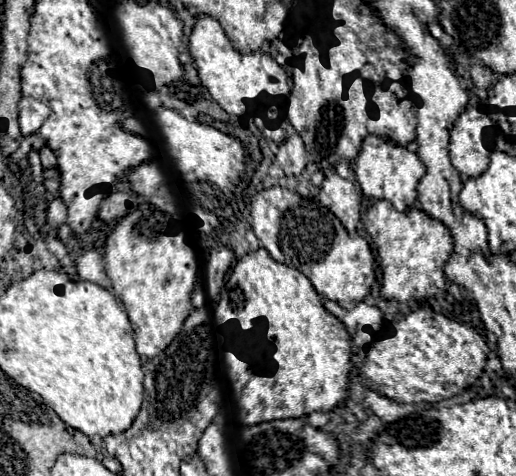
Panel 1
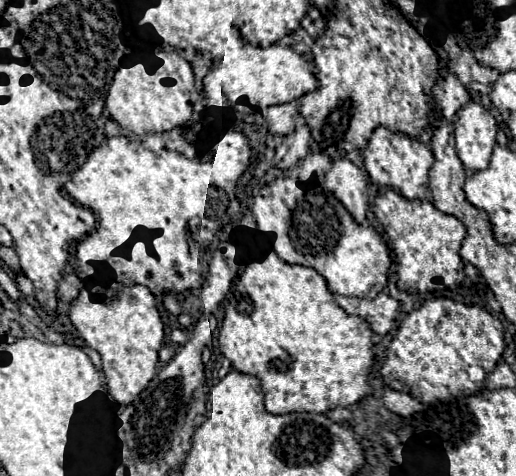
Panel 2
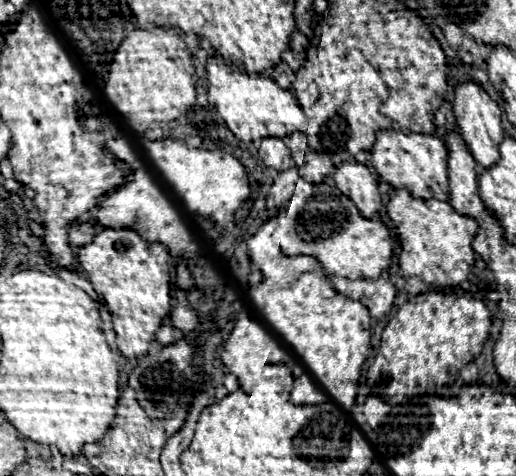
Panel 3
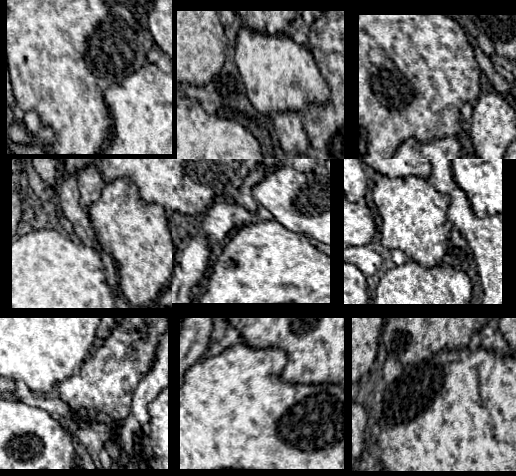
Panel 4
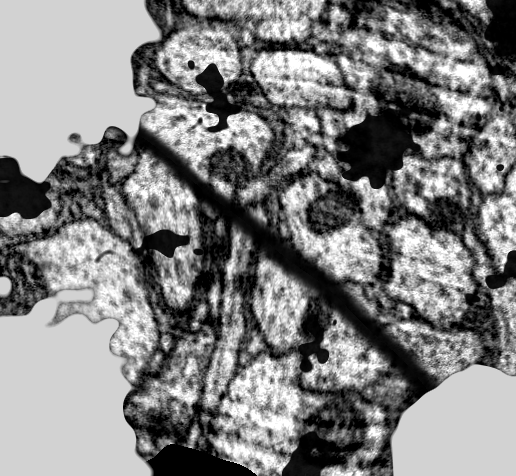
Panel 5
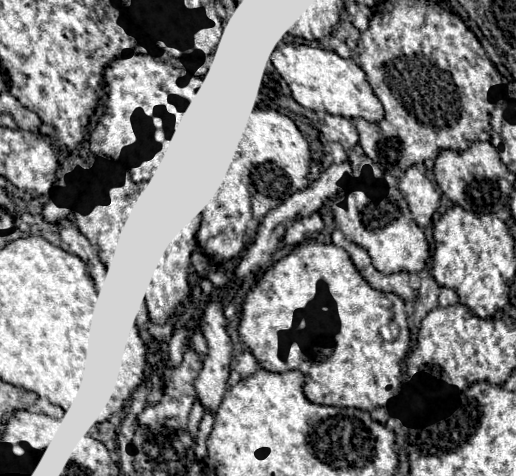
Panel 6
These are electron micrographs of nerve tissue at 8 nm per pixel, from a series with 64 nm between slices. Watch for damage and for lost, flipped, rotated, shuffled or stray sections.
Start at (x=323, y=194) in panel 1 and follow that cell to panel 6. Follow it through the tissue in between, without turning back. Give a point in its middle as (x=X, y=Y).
(x=416, y=187)

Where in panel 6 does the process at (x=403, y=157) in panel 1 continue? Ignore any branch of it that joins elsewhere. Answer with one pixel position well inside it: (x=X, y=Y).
(x=479, y=182)

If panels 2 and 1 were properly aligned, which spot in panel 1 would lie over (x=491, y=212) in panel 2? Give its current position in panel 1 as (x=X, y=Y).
(x=482, y=228)

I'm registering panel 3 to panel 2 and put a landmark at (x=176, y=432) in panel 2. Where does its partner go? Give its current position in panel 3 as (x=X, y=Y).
(x=184, y=407)

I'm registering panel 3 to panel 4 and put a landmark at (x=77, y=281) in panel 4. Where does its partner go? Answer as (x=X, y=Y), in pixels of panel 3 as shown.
(x=72, y=328)

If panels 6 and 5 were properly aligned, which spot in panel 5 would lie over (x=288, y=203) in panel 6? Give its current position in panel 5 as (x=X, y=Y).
(x=244, y=187)

